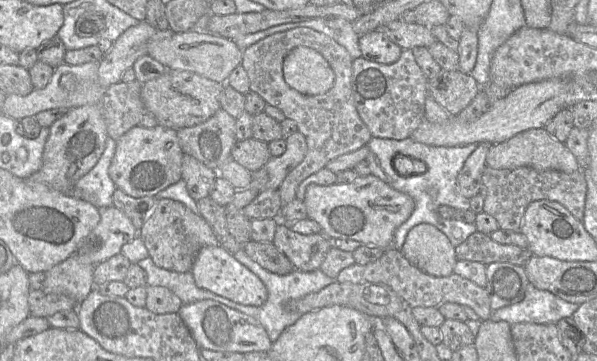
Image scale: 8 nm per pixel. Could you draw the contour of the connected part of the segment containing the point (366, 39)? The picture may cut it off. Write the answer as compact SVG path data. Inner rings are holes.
M379 29L361 35L359 47L363 58L379 64L397 62L403 50Z

